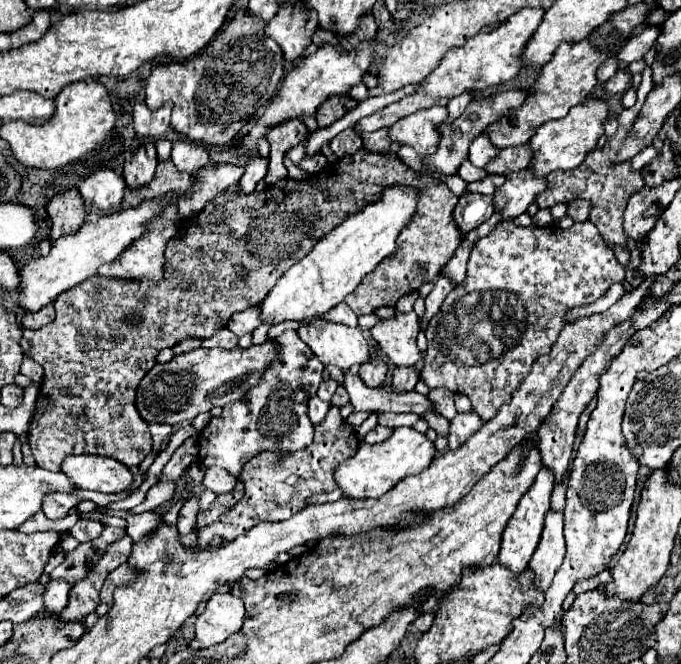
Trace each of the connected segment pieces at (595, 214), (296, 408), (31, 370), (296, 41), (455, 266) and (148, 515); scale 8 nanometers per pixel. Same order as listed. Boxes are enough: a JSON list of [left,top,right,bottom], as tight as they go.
[[535,142,643,248],[197,330,323,476],[20,357,44,383],[265,6,317,62],[441,212,501,286],[113,512,161,542]]

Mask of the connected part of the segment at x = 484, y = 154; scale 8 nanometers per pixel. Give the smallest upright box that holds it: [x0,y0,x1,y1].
[469,134,499,168]

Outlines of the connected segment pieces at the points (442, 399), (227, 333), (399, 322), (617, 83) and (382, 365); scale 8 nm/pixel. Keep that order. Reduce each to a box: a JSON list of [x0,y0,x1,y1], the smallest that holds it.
[[427,387,457,420],[201,330,237,350],[371,312,423,366],[603,70,631,94],[359,356,387,388]]

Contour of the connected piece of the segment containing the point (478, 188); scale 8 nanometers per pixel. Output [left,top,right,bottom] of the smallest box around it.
[465,176,505,194]

